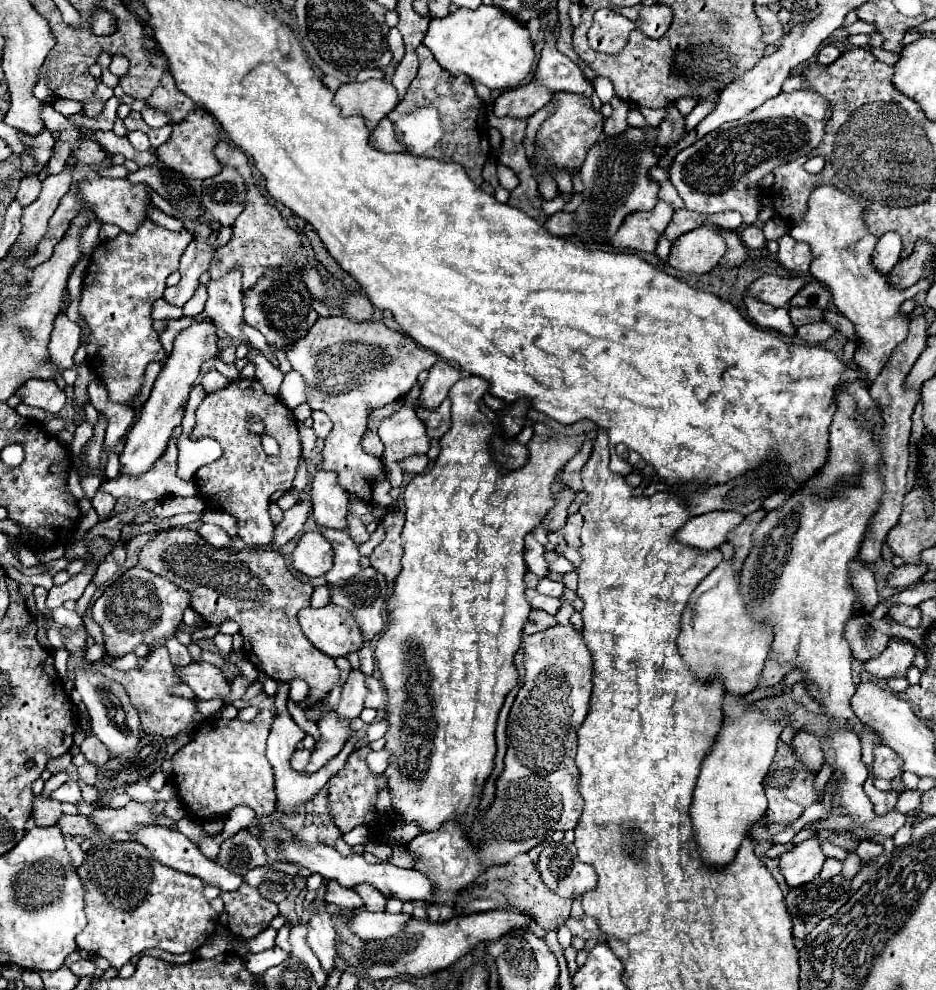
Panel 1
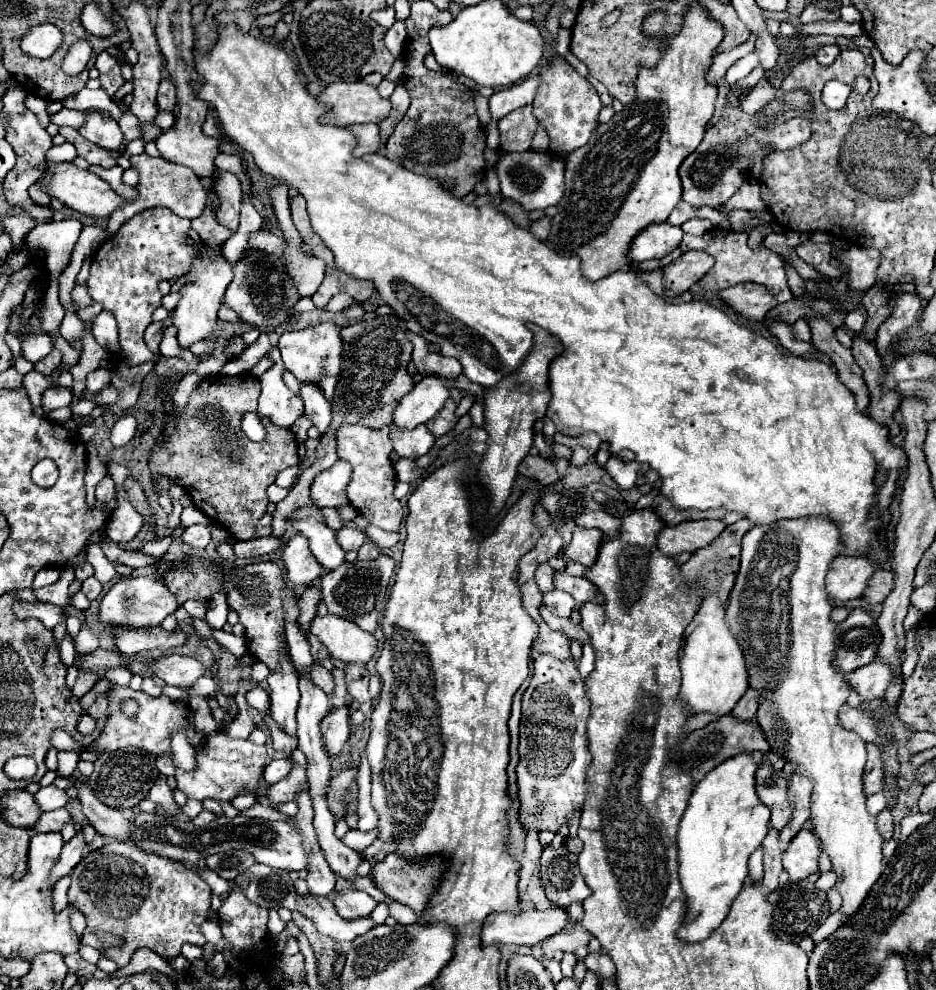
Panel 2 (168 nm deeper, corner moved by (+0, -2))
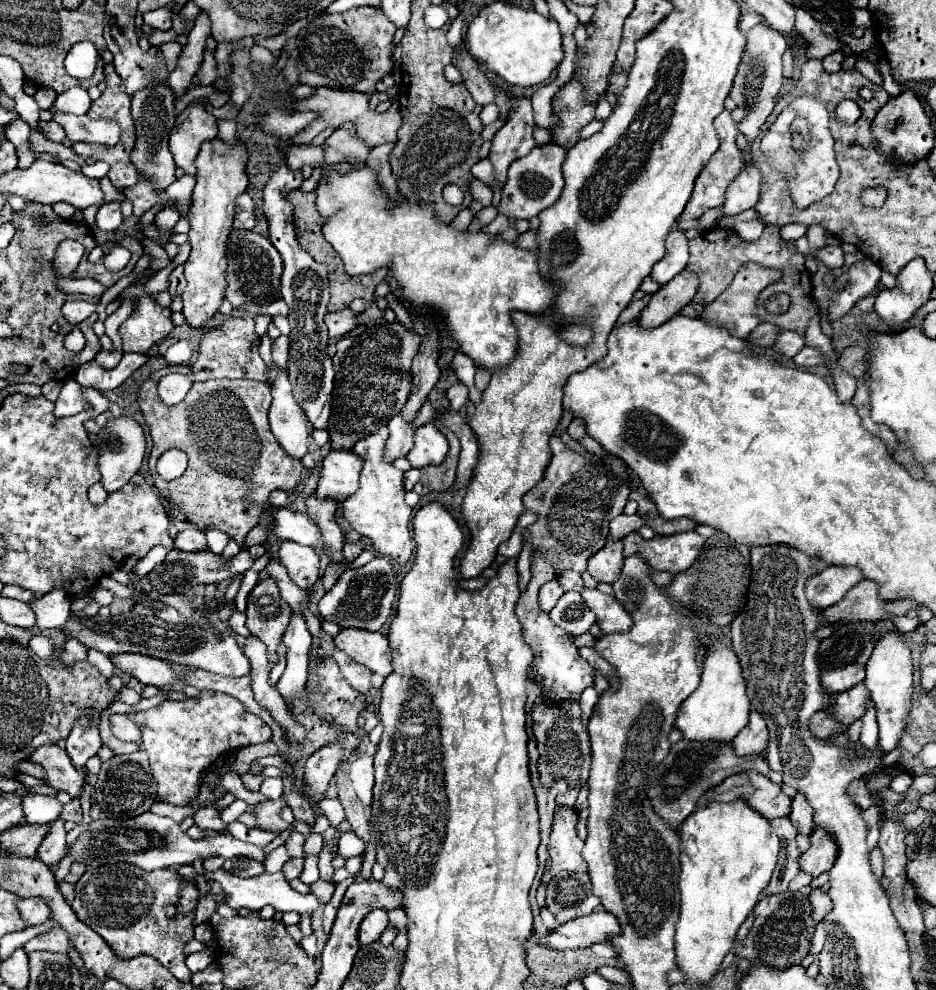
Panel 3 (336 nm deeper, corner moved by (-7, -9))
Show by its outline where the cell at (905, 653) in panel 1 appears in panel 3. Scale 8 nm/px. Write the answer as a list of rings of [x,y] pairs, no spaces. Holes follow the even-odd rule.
[[[860,682],[854,688],[840,692],[834,696],[834,708],[828,708],[828,712],[834,712],[838,720],[846,720],[846,724],[852,724],[854,720],[862,718],[866,714],[866,702],[868,702],[866,686]]]

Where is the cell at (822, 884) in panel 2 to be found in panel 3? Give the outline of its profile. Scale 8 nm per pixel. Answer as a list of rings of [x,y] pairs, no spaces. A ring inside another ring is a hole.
[[[822,888],[812,890],[810,900],[812,900],[812,906],[814,906],[814,920],[820,922],[832,910],[832,900],[830,900],[828,892],[824,892]]]

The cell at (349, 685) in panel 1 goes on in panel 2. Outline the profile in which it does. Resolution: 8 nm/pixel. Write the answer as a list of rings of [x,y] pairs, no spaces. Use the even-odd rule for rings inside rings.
[[[341,707],[331,711],[321,725],[323,731],[323,749],[327,749],[329,757],[341,755],[347,745],[351,727],[349,727],[349,707]]]

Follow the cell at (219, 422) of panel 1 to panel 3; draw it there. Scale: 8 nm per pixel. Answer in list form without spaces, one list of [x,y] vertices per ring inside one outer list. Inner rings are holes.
[[[166,366],[158,372],[154,372],[140,388],[140,410],[146,418],[146,424],[150,428],[150,436],[154,440],[152,452],[150,452],[150,474],[154,478],[154,486],[162,492],[162,496],[168,502],[180,504],[186,512],[186,520],[200,526],[202,530],[206,528],[216,528],[226,532],[232,540],[236,540],[240,546],[244,546],[248,532],[258,524],[262,512],[266,512],[268,508],[268,496],[272,490],[278,488],[296,488],[296,484],[300,482],[302,476],[302,462],[290,454],[286,454],[286,450],[278,444],[278,440],[274,438],[274,434],[270,432],[268,426],[268,408],[272,402],[272,394],[270,394],[270,384],[266,382],[258,382],[258,380],[208,380],[208,382],[194,382],[188,396],[176,404],[176,406],[168,406],[160,400],[158,396],[158,382],[162,376],[170,374],[170,372],[180,372],[180,374],[188,374],[190,368],[188,366]],[[170,448],[178,448],[182,452],[188,454],[188,470],[172,480],[166,482],[164,478],[160,478],[156,472],[156,460]]]

